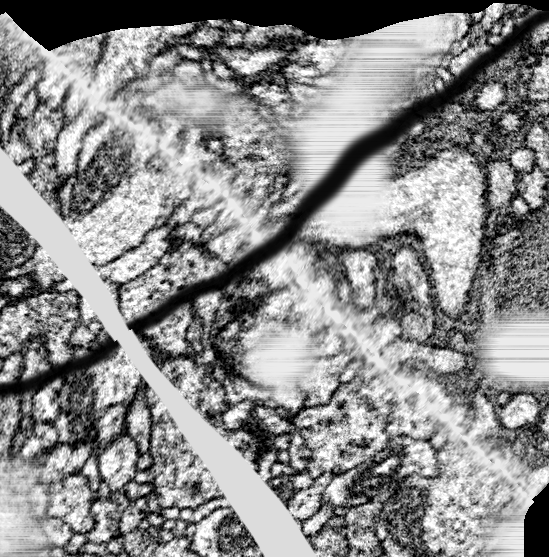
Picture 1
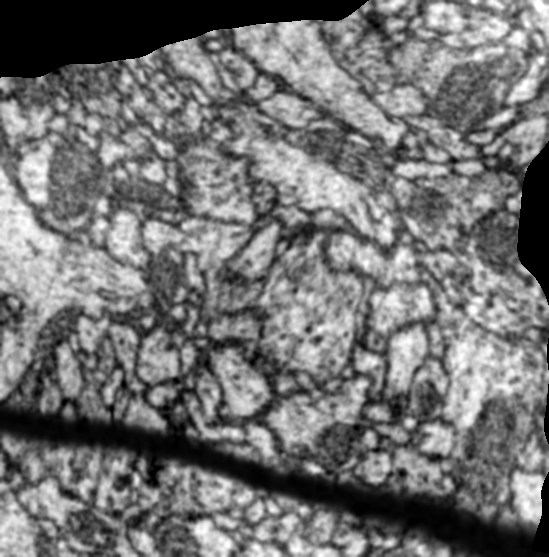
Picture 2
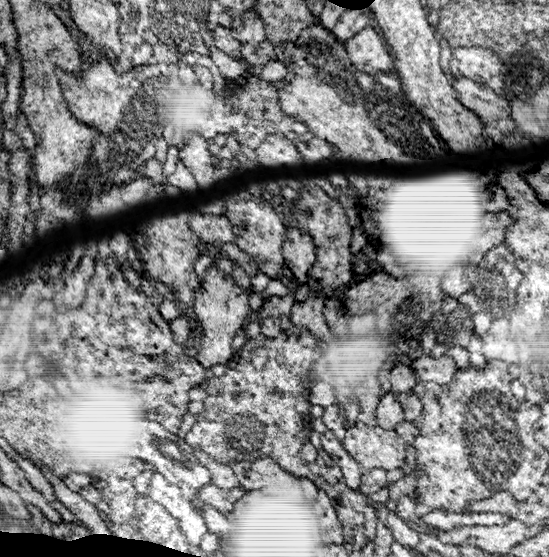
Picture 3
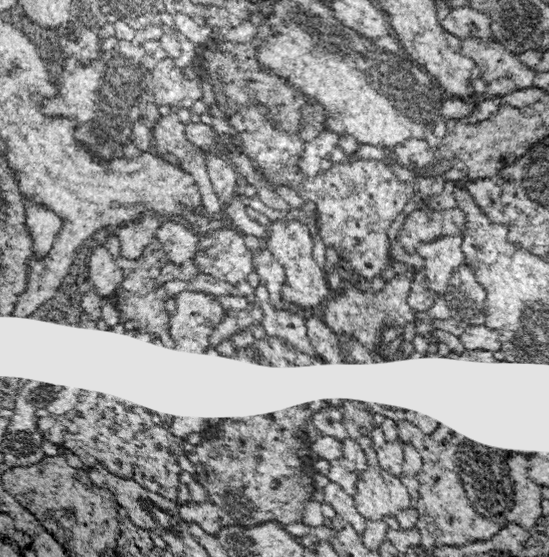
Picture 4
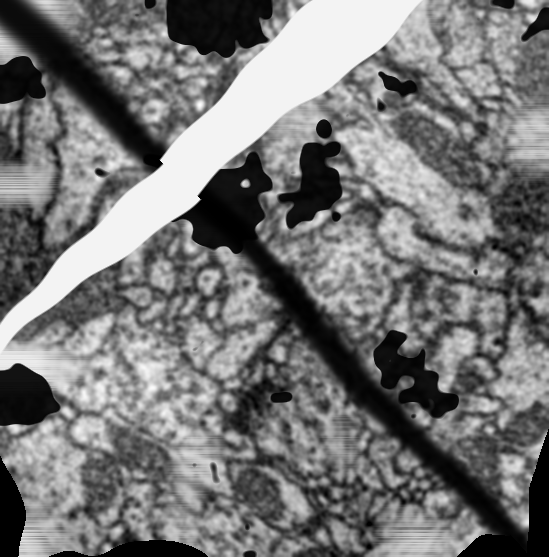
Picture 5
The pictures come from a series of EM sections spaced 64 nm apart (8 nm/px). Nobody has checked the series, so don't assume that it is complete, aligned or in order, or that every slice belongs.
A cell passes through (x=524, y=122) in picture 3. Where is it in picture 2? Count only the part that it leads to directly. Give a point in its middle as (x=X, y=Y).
(x=503, y=118)

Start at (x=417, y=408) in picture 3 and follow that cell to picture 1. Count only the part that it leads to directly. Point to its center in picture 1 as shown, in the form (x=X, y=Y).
(x=37, y=498)

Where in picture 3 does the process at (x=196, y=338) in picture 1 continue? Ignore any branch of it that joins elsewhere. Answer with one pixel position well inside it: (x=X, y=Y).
(x=300, y=252)

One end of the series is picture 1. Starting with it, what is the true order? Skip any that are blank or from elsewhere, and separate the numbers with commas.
1, 5, 2, 4, 3

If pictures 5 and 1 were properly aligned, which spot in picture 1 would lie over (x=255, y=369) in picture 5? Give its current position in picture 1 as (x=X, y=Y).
(x=260, y=404)

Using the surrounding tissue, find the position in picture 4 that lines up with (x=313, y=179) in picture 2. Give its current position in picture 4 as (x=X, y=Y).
(x=367, y=112)

